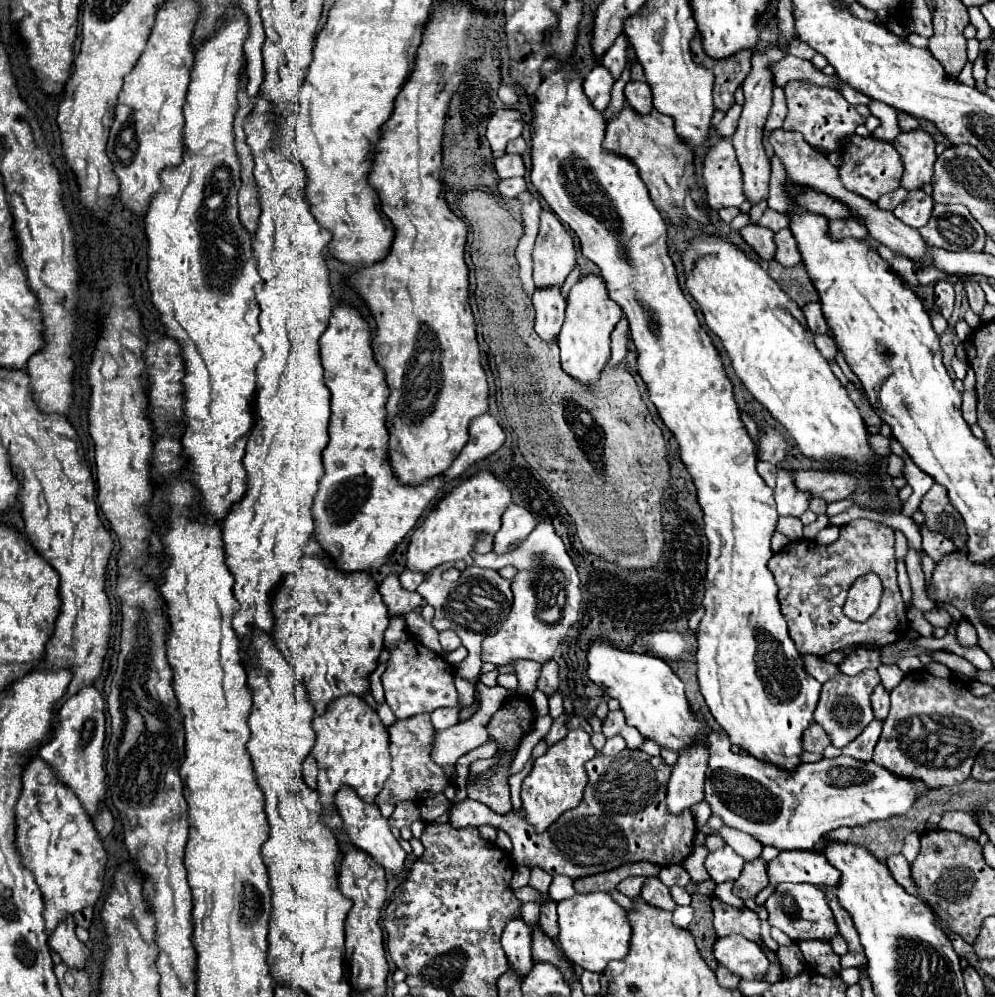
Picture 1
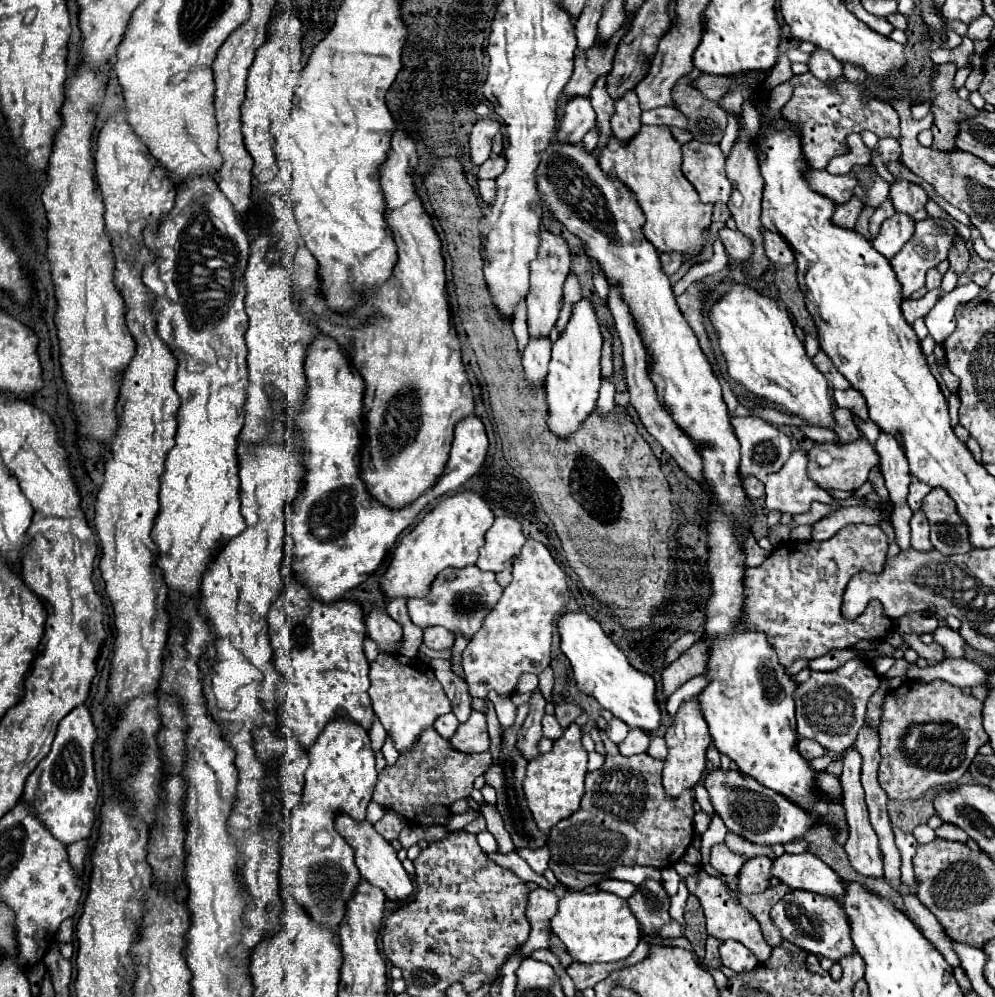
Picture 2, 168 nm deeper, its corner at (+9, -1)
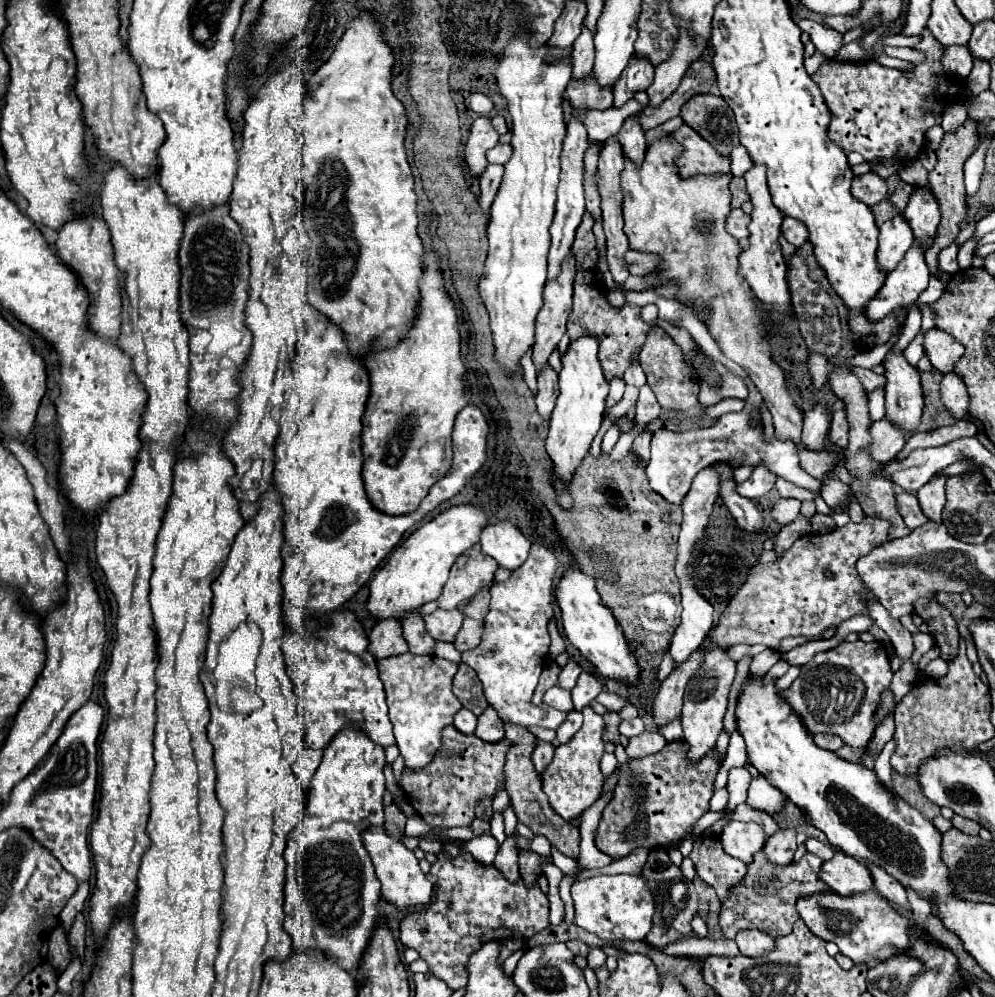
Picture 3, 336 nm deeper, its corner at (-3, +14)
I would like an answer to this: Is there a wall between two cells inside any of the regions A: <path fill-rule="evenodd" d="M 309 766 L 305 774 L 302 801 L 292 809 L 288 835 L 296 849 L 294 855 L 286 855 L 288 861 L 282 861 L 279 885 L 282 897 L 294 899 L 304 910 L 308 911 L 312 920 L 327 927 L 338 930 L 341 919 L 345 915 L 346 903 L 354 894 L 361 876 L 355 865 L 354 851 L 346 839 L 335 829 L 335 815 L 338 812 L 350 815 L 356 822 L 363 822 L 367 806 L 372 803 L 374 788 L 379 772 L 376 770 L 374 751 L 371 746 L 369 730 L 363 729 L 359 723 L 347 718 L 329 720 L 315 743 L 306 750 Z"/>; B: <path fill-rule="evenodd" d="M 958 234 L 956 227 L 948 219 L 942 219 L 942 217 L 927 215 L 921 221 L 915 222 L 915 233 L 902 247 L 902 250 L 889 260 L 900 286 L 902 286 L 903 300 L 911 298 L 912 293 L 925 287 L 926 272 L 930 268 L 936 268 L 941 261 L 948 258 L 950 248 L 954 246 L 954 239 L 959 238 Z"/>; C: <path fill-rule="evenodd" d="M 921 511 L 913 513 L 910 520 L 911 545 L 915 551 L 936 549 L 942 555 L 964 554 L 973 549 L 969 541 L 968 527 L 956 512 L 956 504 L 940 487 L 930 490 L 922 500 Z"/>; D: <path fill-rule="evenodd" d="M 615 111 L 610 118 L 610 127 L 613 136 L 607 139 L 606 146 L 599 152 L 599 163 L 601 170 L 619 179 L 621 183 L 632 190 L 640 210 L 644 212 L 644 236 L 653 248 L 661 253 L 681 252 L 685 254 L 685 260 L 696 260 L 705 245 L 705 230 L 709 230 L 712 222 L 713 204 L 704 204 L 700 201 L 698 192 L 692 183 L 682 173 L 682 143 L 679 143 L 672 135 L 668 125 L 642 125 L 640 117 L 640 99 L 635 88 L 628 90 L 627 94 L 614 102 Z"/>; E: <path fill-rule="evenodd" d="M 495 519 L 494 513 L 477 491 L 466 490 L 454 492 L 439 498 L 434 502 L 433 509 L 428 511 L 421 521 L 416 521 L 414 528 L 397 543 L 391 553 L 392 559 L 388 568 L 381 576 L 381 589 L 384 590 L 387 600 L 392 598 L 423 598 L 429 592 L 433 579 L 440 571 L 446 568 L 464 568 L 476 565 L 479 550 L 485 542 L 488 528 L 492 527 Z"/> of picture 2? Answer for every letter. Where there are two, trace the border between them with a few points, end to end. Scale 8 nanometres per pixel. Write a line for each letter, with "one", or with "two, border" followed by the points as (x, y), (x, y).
A: one
B: one
C: two, border (921, 511), (928, 522), (928, 537), (934, 548)
D: two, border (641, 124), (639, 129), (626, 140), (613, 136)
E: one

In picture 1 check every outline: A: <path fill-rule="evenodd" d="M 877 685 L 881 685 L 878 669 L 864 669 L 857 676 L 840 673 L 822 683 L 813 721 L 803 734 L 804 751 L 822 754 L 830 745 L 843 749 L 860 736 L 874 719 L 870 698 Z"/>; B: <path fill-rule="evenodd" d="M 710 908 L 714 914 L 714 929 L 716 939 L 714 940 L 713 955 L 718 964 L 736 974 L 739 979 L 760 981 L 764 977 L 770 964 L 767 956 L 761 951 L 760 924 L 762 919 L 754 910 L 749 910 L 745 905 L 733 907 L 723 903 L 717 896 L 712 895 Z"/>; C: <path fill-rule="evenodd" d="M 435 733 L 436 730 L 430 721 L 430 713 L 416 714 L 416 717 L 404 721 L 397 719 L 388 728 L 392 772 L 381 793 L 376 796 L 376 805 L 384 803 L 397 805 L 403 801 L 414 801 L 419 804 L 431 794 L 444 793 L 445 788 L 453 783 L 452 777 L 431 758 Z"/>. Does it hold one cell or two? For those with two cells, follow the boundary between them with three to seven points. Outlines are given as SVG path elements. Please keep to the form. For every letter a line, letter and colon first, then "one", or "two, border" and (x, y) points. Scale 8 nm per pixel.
A: two, border (812, 722), (814, 721), (824, 730), (831, 744)
B: two, border (716, 937), (738, 933), (759, 945)
C: one

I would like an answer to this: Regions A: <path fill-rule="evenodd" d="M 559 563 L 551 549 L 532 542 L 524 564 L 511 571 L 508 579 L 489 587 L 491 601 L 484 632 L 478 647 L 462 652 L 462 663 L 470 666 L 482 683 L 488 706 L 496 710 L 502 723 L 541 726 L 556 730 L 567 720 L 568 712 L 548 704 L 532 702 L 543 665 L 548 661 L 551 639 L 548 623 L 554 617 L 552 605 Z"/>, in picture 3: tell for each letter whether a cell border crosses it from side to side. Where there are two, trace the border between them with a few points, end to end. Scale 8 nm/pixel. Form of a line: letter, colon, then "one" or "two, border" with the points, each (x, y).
A: one

